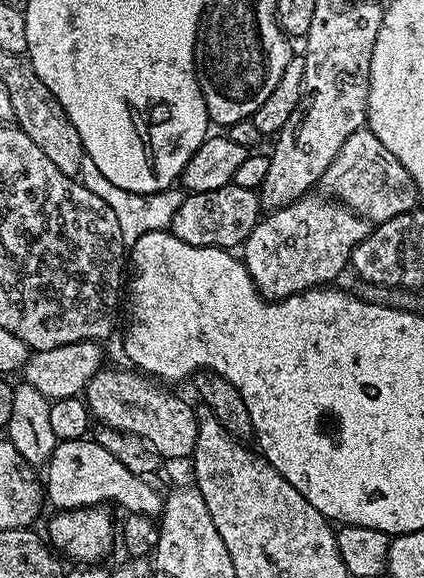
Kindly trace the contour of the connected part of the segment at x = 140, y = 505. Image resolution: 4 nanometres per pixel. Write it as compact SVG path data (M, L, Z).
M93 437L81 439L60 439L55 444L51 461L45 468L46 482L55 486L55 503L60 512L73 511L82 507L98 507L116 503L124 507L123 511L133 514L145 514L155 517L163 510L164 496L158 495L147 484L142 475L135 475L105 445L101 445Z

